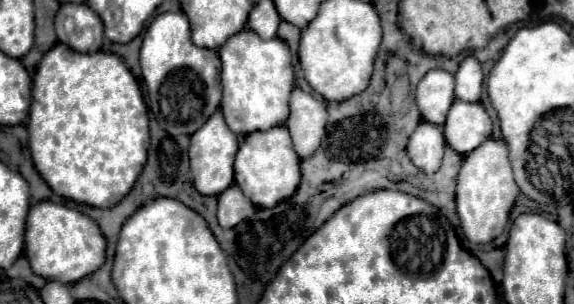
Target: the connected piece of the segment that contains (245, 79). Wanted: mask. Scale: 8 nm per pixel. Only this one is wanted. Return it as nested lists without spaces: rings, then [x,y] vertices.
[[[241,30],[219,48],[219,56],[223,62],[221,112],[227,126],[235,134],[281,126],[287,120],[287,98],[295,82],[289,46],[281,38],[261,40],[253,30]]]

